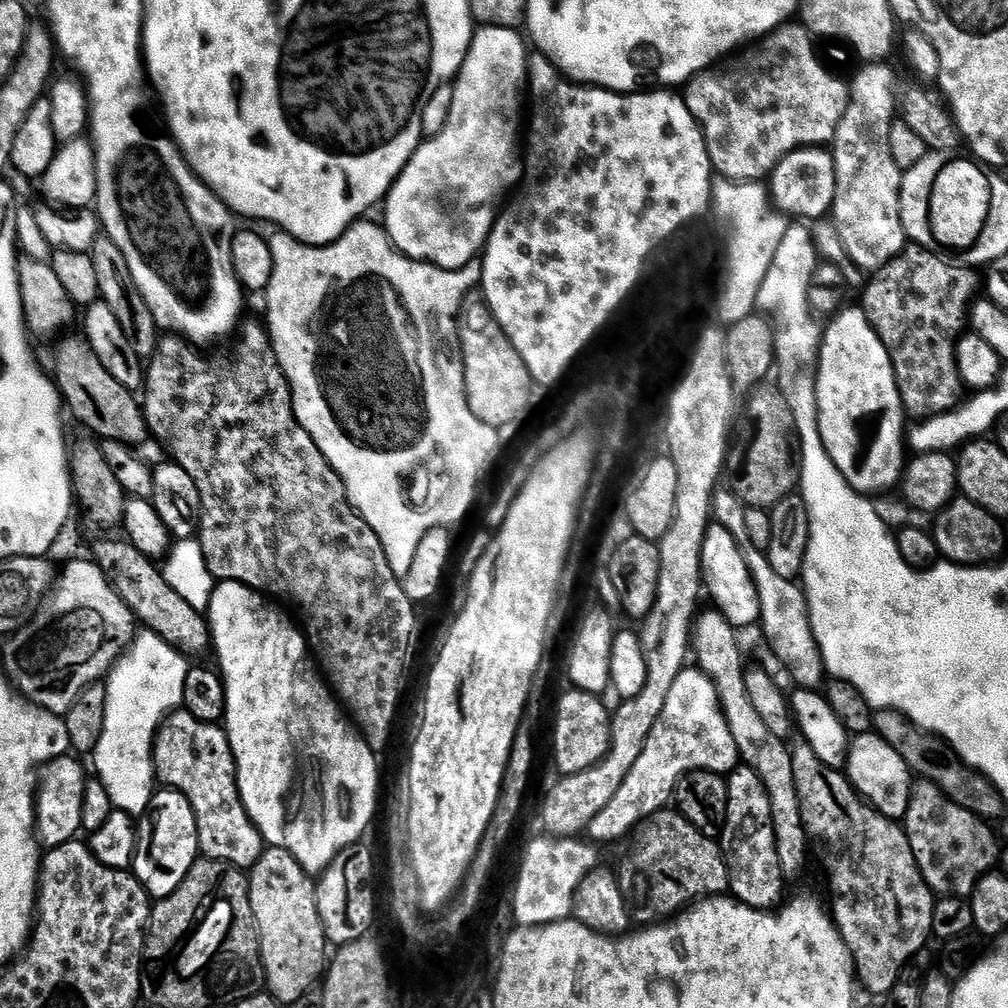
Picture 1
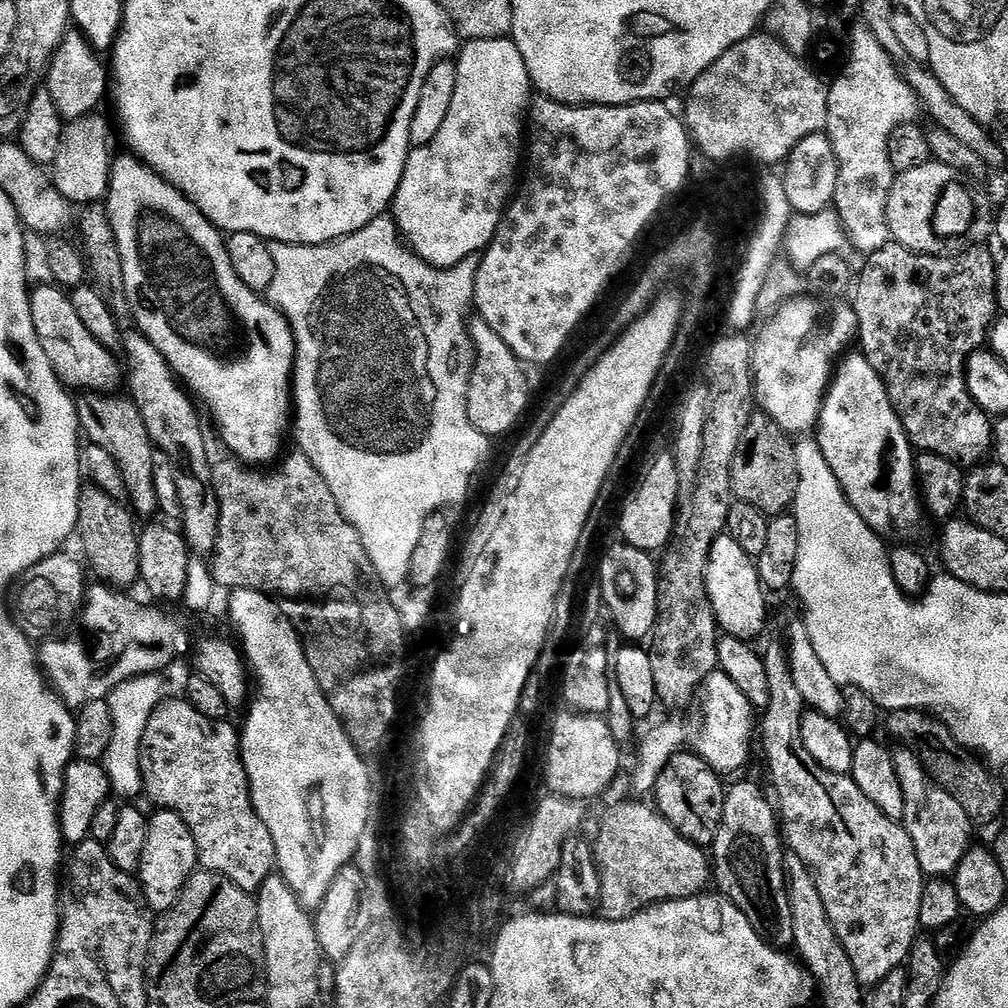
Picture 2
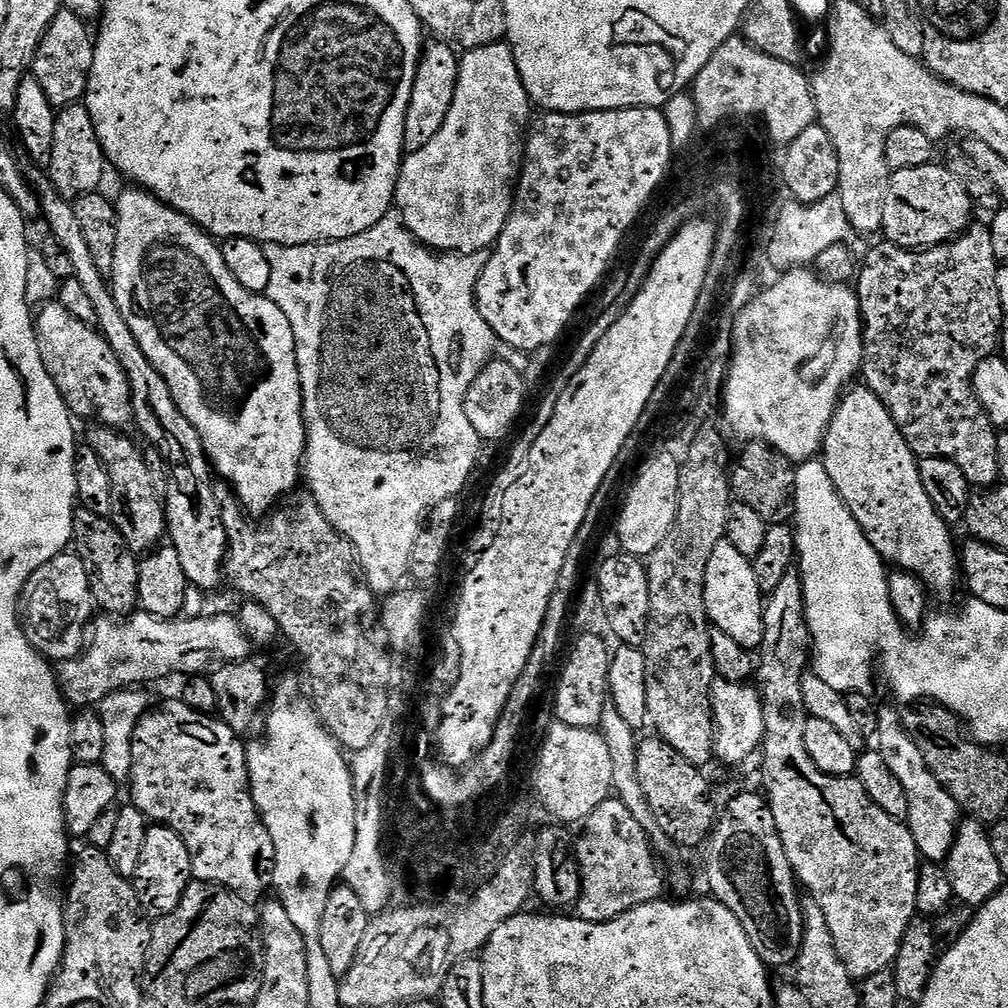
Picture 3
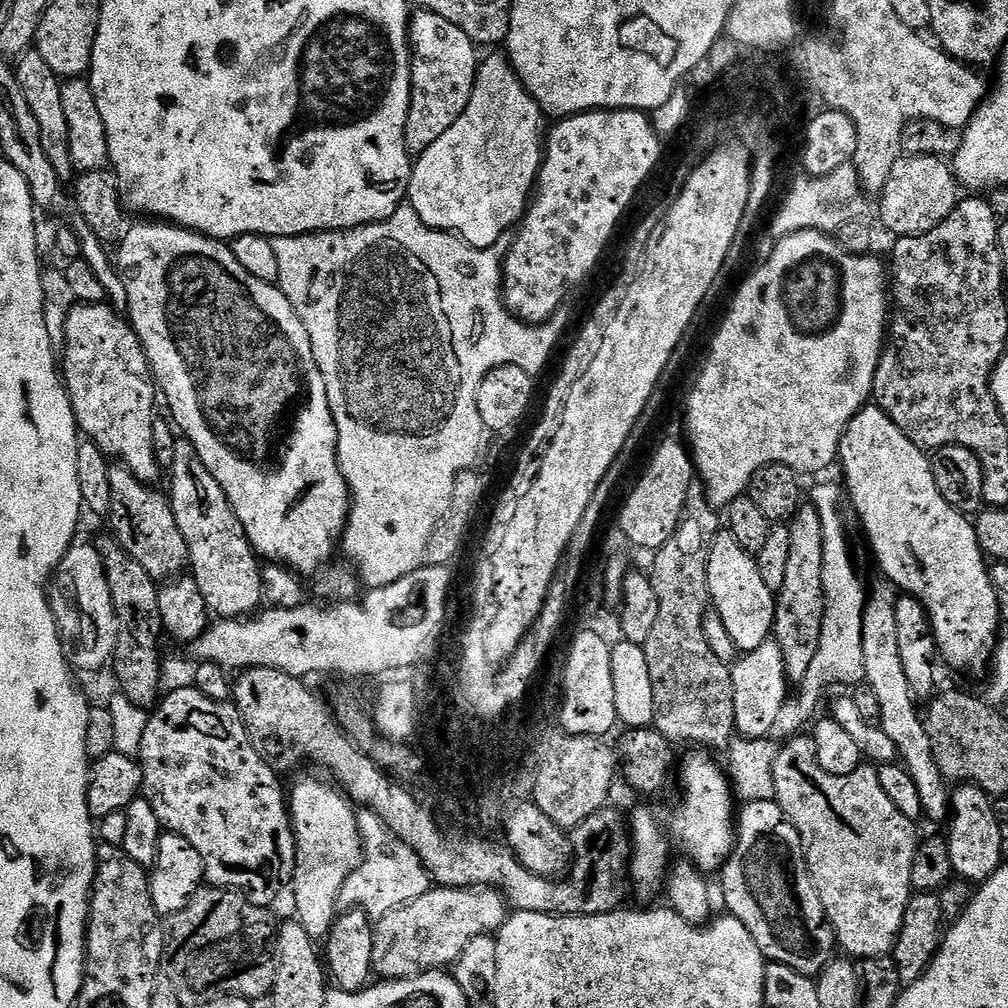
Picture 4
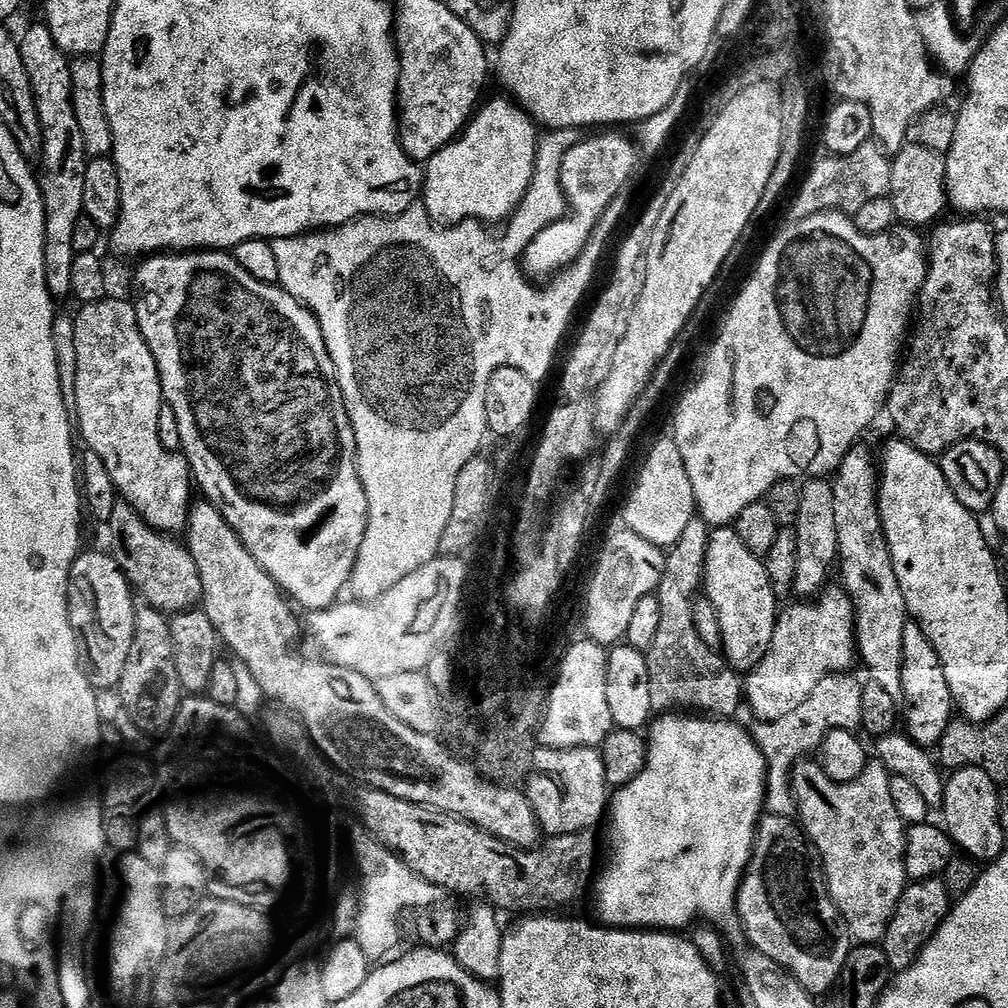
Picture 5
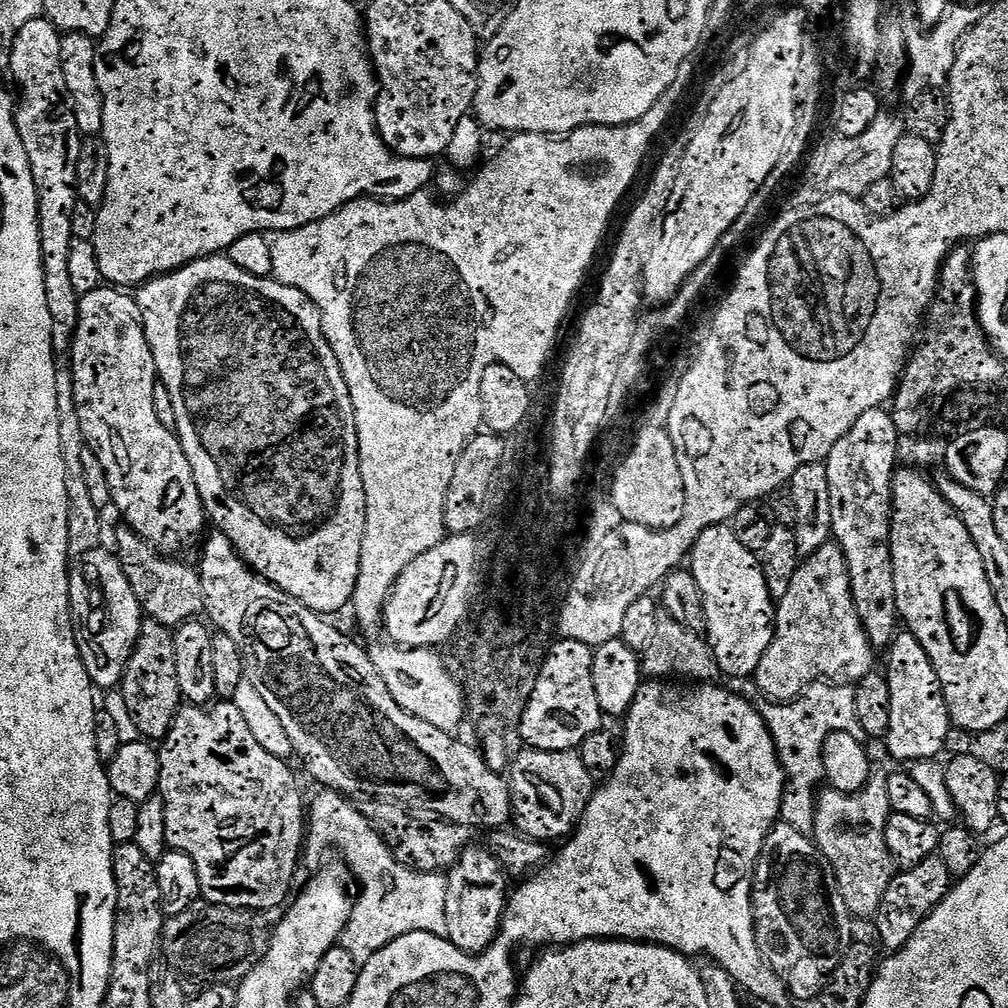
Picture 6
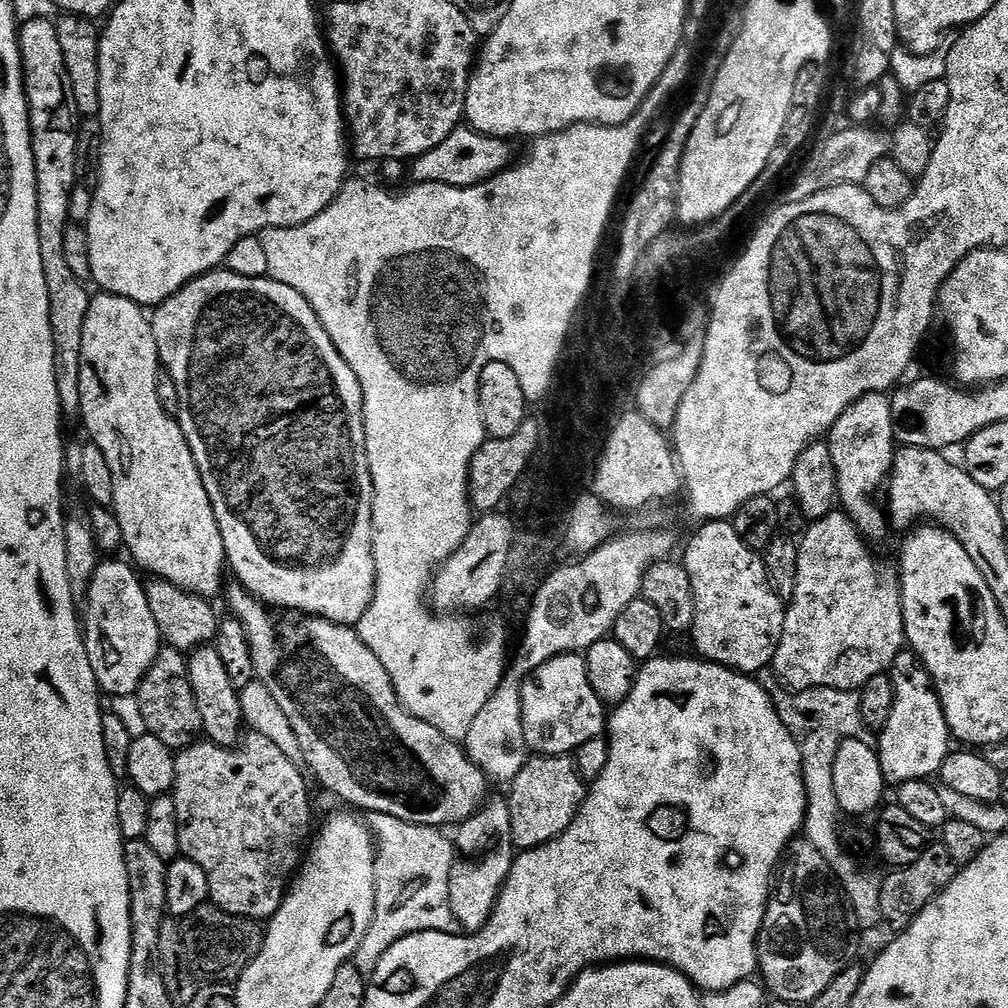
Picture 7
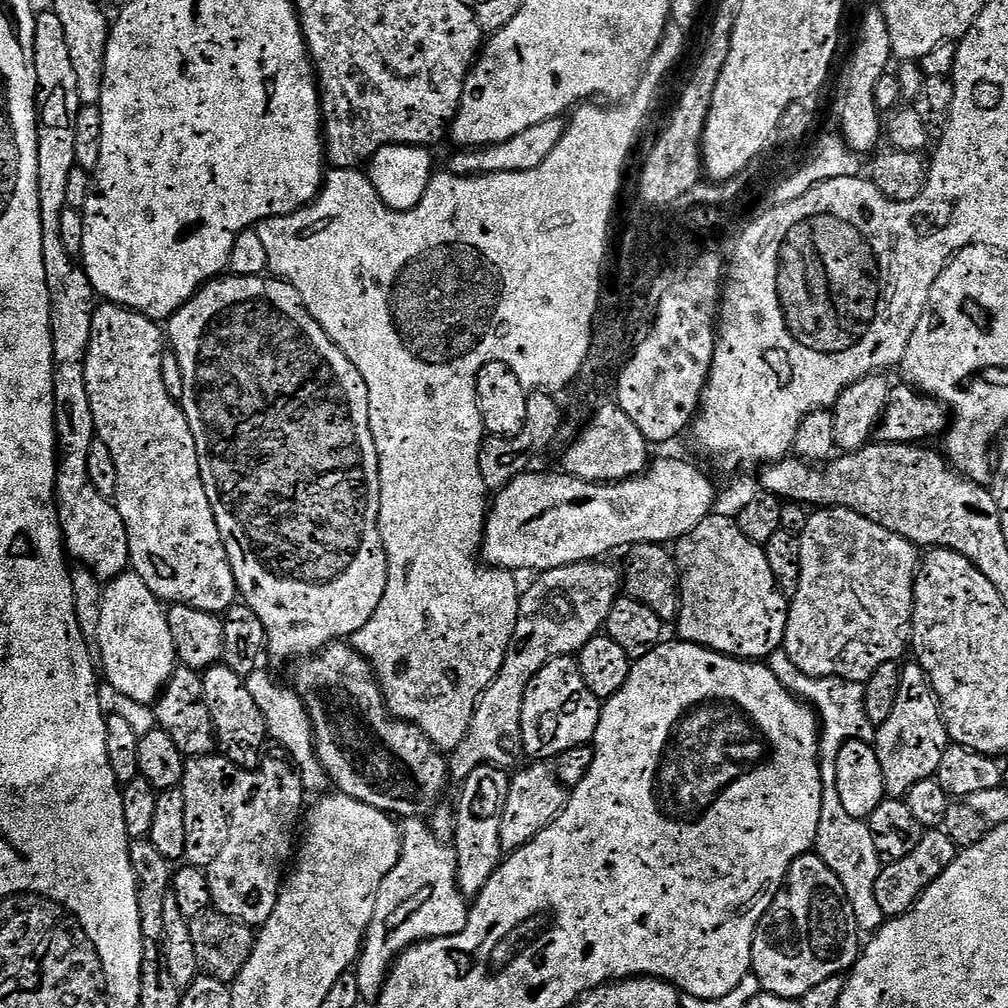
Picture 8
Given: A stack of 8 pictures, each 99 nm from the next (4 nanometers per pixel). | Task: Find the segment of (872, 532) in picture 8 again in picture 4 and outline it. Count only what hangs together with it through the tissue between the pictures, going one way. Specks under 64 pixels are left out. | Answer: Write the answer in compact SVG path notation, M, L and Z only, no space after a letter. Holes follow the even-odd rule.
M769 638L762 646L758 646L758 650L741 655L737 664L731 665L732 685L736 687L734 694L734 714L736 722L736 732L745 736L745 738L765 738L774 726L776 716L782 710L784 701L789 699L790 681L788 673L784 671L784 659L782 658L782 650L776 645L775 639Z

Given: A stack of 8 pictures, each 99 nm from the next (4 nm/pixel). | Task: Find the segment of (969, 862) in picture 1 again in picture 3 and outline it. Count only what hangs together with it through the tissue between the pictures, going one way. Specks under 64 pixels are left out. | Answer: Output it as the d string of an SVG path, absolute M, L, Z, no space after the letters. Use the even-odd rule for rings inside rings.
M890 706L882 707L876 715L876 751L891 772L902 782L907 792L908 815L906 823L914 834L915 844L921 855L930 862L942 862L948 857L956 834L959 831L960 807L954 797L941 786L938 778L929 768L929 762L919 741L906 731L903 717Z

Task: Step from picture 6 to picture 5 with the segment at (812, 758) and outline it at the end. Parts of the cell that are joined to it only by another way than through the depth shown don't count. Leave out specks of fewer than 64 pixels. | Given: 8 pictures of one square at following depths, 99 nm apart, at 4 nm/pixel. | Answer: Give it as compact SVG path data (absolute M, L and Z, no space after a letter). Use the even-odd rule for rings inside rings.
M832 673L824 679L820 679L814 690L806 701L798 706L797 710L792 710L789 714L784 714L782 718L771 721L761 721L753 729L753 740L763 752L764 759L768 763L768 783L765 784L765 811L772 816L786 817L793 819L796 811L796 800L792 796L790 783L790 769L796 761L805 759L823 745L827 735L833 729L857 729L861 725L862 716L862 688L863 683L852 677L851 673Z

